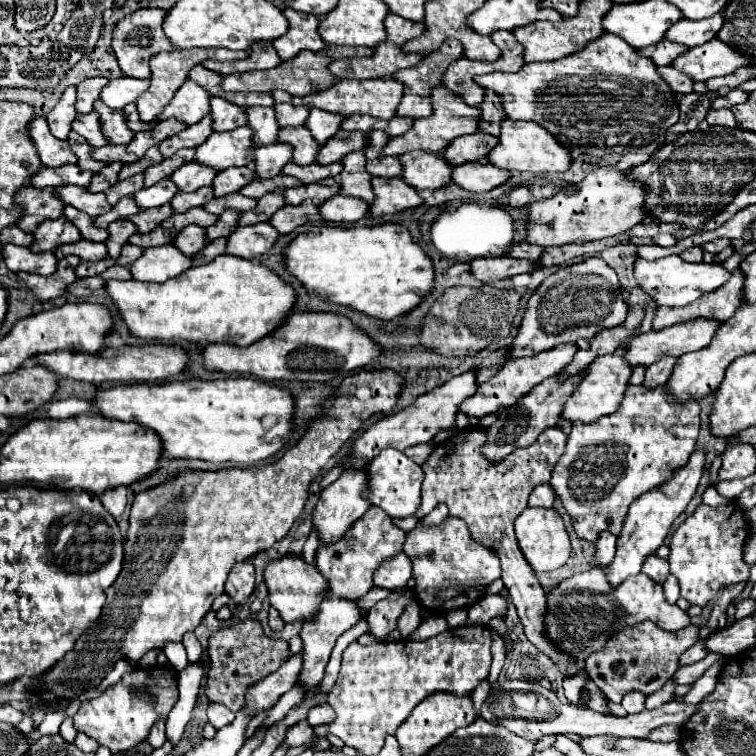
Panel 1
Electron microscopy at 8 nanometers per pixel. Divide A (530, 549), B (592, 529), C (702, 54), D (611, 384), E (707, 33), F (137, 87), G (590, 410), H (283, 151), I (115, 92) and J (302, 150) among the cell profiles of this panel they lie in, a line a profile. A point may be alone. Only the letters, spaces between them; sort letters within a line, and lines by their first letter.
A
B
C
D G
E
F I
H
J

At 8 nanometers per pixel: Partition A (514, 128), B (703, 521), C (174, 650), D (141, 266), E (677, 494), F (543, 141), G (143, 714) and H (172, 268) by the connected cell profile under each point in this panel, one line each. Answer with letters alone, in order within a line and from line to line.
A F
B
C
D H
E
G

